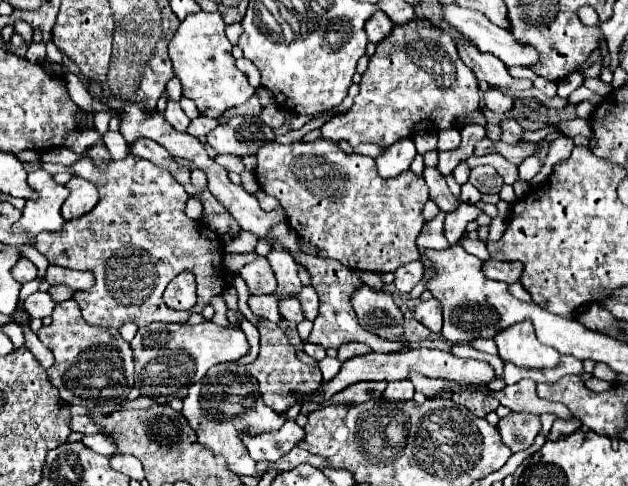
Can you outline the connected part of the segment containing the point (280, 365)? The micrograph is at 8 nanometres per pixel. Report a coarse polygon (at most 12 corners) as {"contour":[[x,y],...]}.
{"contour":[[259,317],[259,357],[247,371],[265,403],[285,413],[319,389],[277,323]]}

